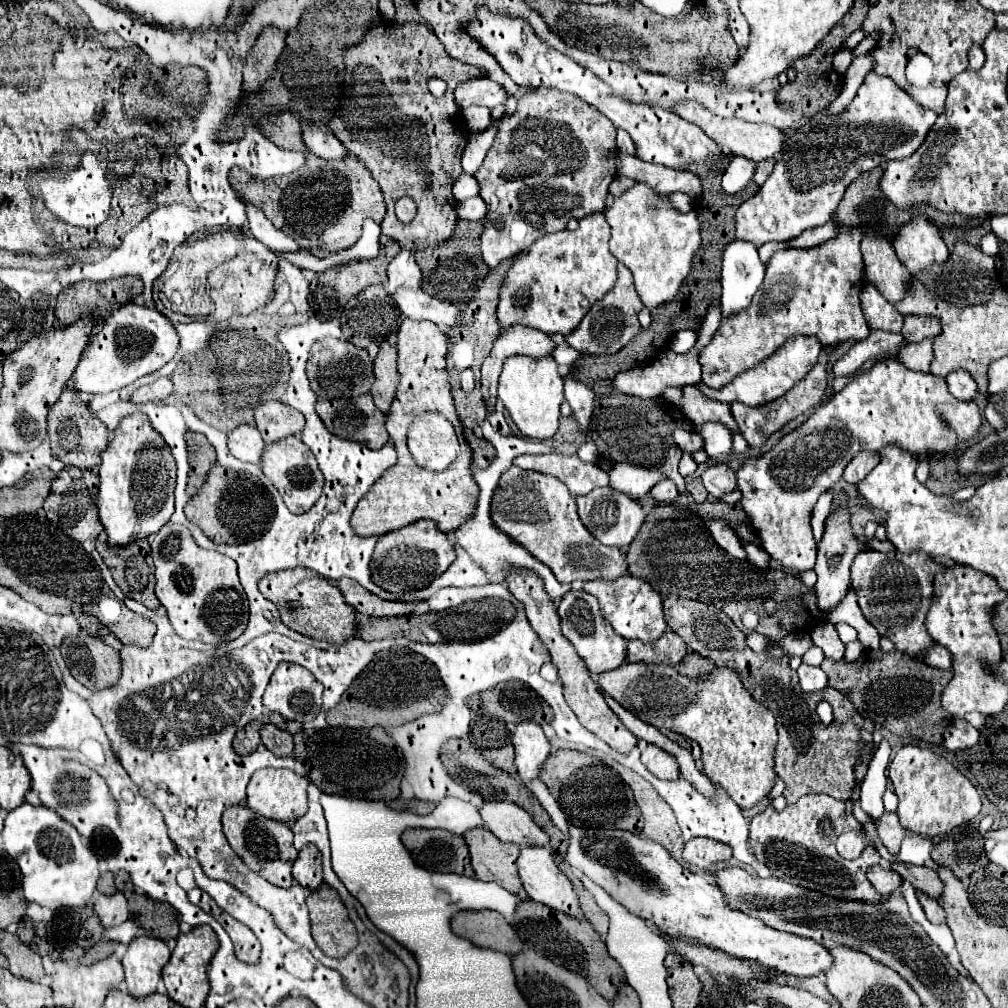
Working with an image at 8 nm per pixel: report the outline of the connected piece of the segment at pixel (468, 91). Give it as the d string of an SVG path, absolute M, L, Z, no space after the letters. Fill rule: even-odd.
M489 77L467 81L465 85L457 85L455 89L455 101L459 107L483 105L483 107L493 109L495 105L505 103L507 97L509 97L507 89Z

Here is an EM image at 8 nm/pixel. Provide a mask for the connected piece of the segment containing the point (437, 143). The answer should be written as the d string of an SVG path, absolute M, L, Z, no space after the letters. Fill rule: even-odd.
M383 23L379 27L373 27L365 39L345 53L345 65L347 65L347 83L345 83L345 97L339 103L339 109L329 119L329 127L337 135L337 139L349 149L353 157L365 163L365 167L371 171L373 179L379 183L385 205L387 205L387 217L381 223L383 235L397 241L401 249L409 249L415 253L417 249L427 247L439 247L453 235L453 227L459 221L455 211L455 197L451 193L453 183L459 175L463 175L461 167L461 151L467 145L465 133L459 131L459 115L451 115L451 109L445 109L445 101L431 95L427 89L429 79L433 77L445 77L451 79L453 71L471 71L471 65L465 65L461 61L455 61L445 53L445 47L441 41L437 41L435 33L423 25L423 23ZM401 197L411 197L417 205L417 215L411 223L401 223L395 215L395 203Z

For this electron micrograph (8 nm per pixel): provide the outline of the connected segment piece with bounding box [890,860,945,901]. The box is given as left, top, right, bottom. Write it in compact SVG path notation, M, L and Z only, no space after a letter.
M897 860L891 861L890 865L891 869L899 873L904 881L915 885L915 889L919 889L921 893L927 893L935 901L941 901L941 893L945 885L933 867L919 867L919 865Z

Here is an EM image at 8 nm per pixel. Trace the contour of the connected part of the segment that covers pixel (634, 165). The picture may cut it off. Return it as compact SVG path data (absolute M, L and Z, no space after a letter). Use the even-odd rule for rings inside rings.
M631 155L617 157L617 175L629 177L637 183L645 183L655 193L661 195L671 195L675 191L681 191L691 198L696 198L703 190L701 180L693 171L677 171L665 165L653 165Z

